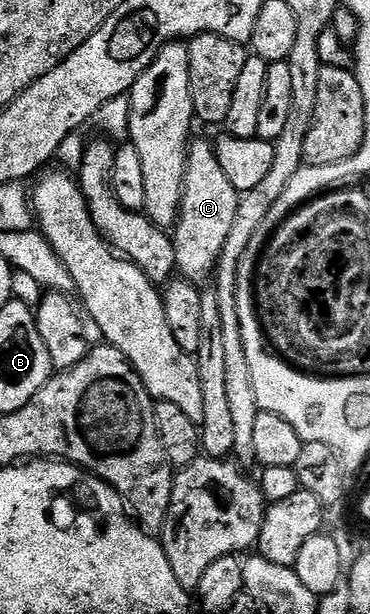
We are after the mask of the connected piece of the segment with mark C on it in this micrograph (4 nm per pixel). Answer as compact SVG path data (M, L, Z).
M191 141L182 203L178 220L172 227L177 273L187 282L202 284L218 269L220 252L224 252L224 240L228 240L228 231L232 229L239 197L238 190L232 188L232 180L224 176L224 168L220 166L213 145L209 141Z

